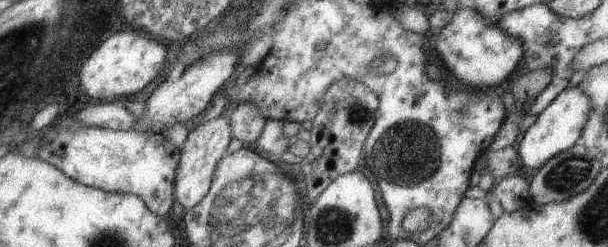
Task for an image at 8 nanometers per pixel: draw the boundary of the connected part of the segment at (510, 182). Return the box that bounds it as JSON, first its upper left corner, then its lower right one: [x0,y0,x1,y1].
[491,173,531,212]

